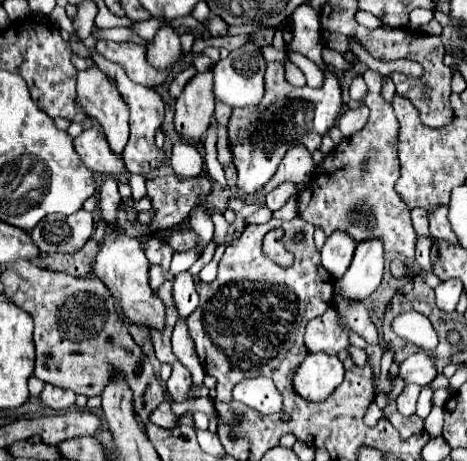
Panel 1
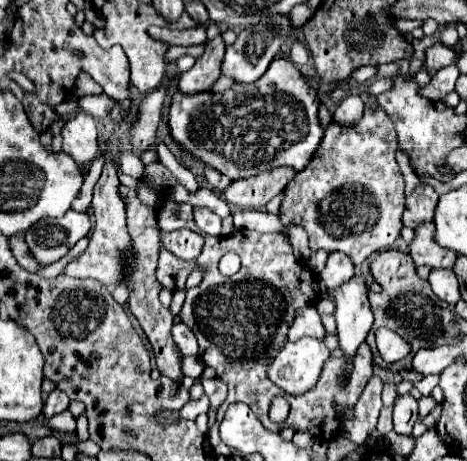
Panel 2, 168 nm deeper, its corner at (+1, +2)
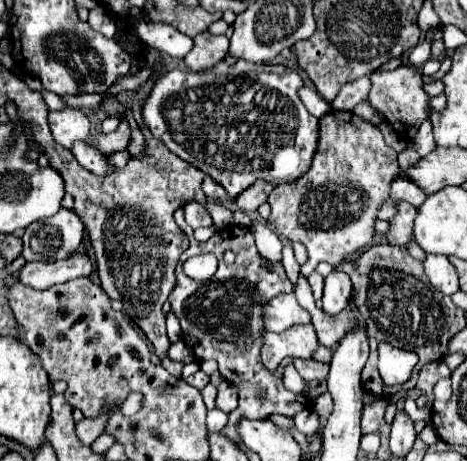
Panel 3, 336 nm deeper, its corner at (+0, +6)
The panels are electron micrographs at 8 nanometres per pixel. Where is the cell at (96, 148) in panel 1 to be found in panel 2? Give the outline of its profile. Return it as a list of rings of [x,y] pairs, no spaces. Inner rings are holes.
[[[78,111],[68,123],[62,125],[64,145],[62,149],[82,167],[90,165],[98,157],[98,141],[96,141],[96,123],[92,115]]]

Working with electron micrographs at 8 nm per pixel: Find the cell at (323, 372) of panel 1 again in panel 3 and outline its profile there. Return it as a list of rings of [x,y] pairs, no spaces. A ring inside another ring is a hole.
[[[293,325],[283,333],[265,333],[261,345],[261,359],[267,369],[277,369],[281,359],[297,357],[311,359],[319,341],[313,325]]]

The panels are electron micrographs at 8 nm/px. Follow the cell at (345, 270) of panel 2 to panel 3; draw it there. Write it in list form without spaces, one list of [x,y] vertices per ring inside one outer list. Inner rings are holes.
[[[333,271],[325,277],[325,289],[323,289],[323,313],[325,315],[337,315],[349,305],[351,297],[351,281],[345,273]]]

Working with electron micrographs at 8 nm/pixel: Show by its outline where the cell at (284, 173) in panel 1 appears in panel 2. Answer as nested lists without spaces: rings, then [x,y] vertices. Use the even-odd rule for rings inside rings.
[[[280,167],[264,171],[250,179],[232,181],[224,191],[224,199],[240,209],[262,209],[274,195],[278,195],[288,185],[288,181],[292,181],[294,175],[296,175],[294,169]]]

